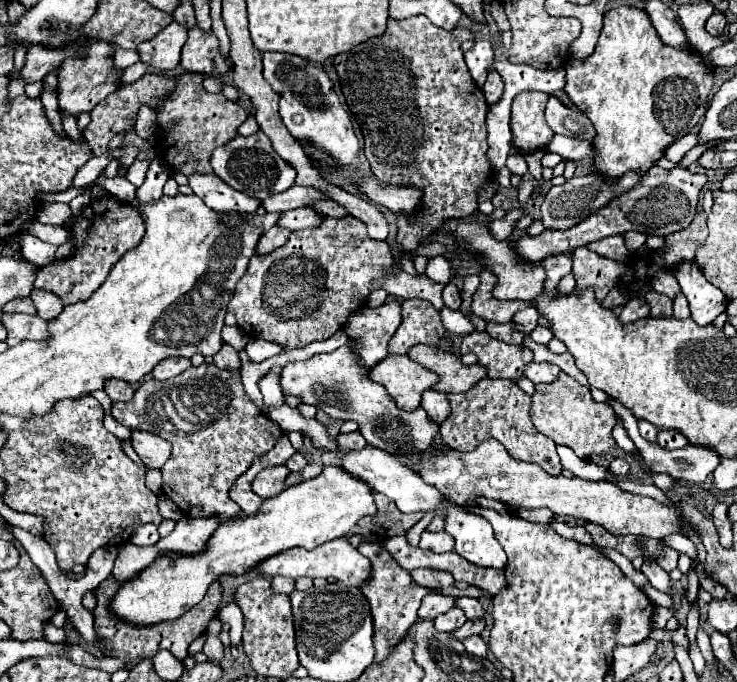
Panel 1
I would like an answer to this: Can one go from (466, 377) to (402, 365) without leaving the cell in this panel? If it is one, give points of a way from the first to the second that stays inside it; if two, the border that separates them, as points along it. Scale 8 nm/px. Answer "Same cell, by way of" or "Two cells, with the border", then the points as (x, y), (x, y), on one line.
Two cells, with the border (406, 354), (411, 360), (414, 360), (421, 366), (425, 366), (431, 372), (435, 372), (439, 377), (439, 381), (432, 389)

